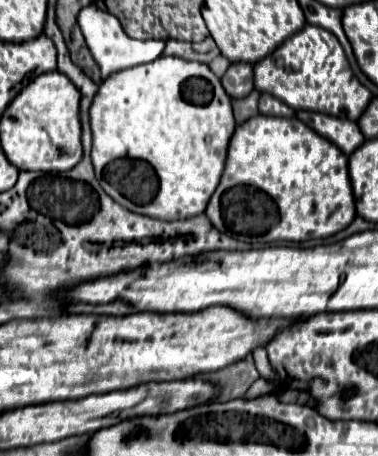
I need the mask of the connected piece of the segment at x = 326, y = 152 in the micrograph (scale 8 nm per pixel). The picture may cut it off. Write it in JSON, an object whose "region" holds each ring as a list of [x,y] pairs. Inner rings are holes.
{"region":[[[256,115],[236,127],[230,139],[226,169],[214,191],[206,215],[214,227],[244,243],[272,241],[310,241],[326,239],[346,229],[354,217],[354,195],[348,177],[348,157],[326,137],[306,127],[300,119]]]}

